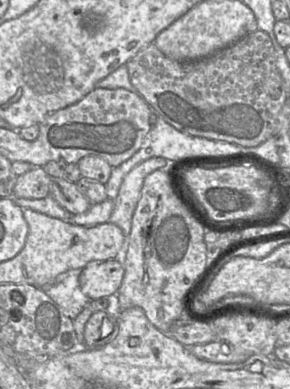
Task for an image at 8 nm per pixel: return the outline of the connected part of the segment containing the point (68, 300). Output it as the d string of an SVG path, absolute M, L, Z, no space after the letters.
M67 272L48 287L39 287L54 300L63 313L74 320L90 301L81 291L79 272Z

